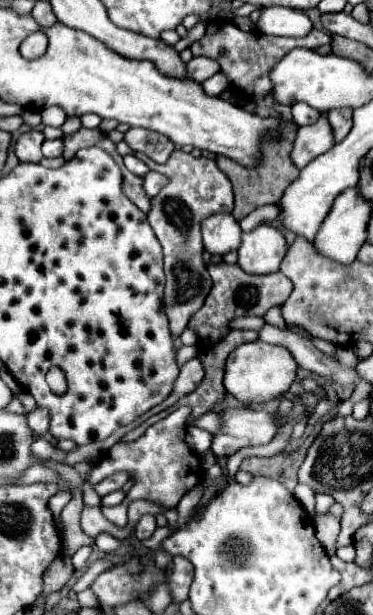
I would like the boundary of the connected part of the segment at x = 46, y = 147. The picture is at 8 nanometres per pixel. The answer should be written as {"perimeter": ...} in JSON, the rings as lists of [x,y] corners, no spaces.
{"perimeter":[[[44,140],[44,144],[42,144],[42,154],[44,154],[46,158],[62,156],[62,150],[64,150],[62,140]]]}

